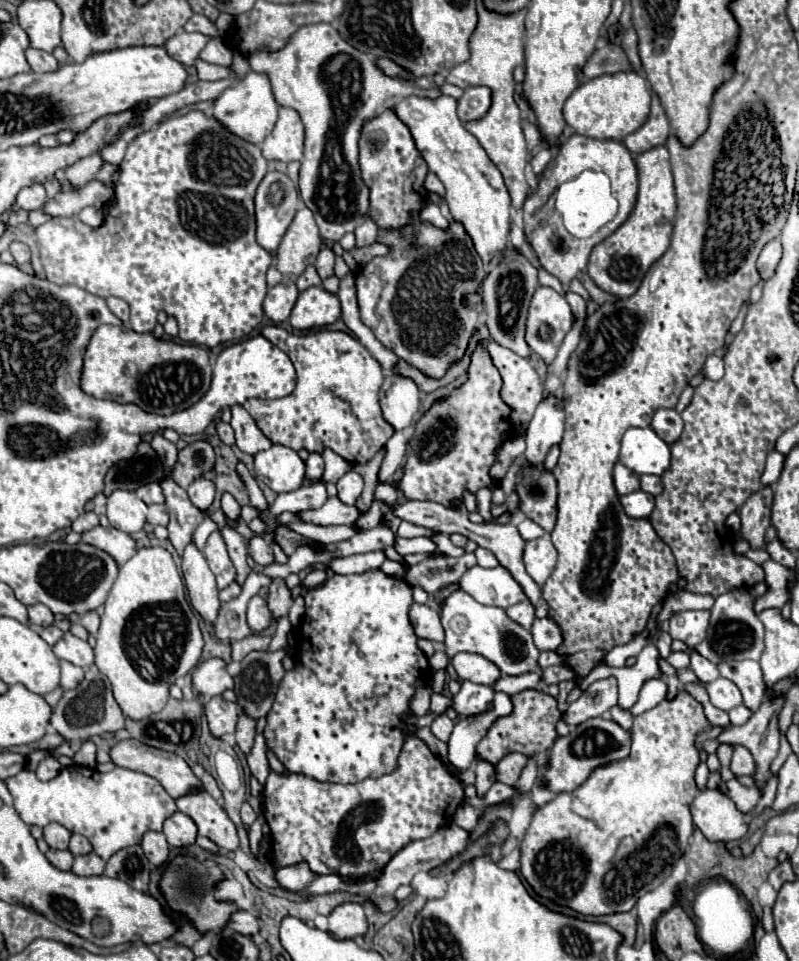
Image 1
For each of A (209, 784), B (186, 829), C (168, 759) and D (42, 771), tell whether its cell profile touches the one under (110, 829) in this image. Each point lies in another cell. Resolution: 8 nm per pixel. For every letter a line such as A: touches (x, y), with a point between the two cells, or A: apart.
A: apart
B: touches (166, 819)
C: touches (151, 777)
D: touches (48, 779)

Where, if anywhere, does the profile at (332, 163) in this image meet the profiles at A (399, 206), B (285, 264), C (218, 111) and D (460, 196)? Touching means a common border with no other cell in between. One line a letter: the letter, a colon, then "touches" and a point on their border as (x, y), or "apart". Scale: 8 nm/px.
A: touches (358, 156)
B: touches (315, 222)
C: touches (269, 85)
D: touches (418, 96)

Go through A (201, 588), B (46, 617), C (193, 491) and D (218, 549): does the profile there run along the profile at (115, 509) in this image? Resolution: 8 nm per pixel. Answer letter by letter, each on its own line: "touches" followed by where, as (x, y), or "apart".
A: apart
B: apart
C: apart
D: apart

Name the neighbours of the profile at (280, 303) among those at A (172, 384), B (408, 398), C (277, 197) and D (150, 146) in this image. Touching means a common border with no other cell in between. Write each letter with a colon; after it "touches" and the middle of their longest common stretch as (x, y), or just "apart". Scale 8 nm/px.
A: apart
B: apart
C: apart
D: touches (262, 304)

